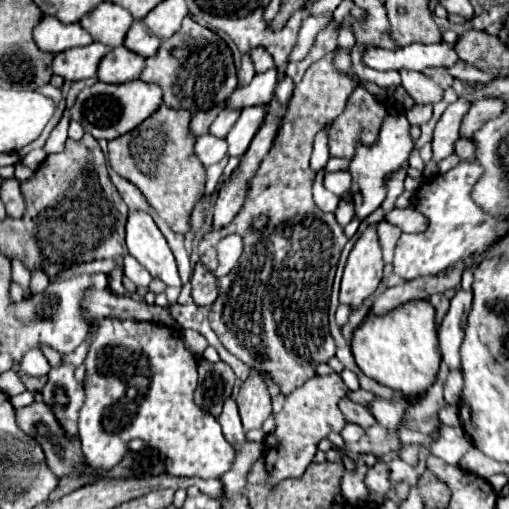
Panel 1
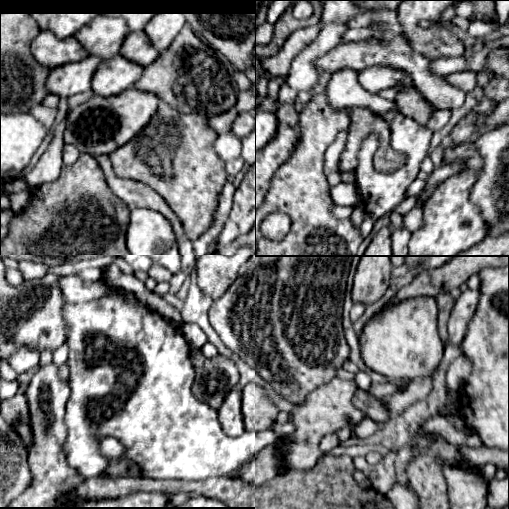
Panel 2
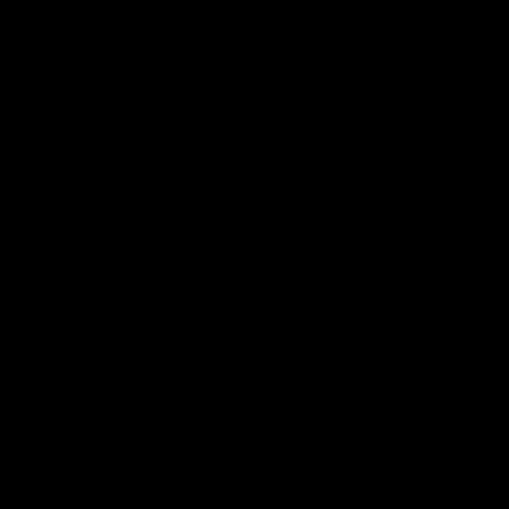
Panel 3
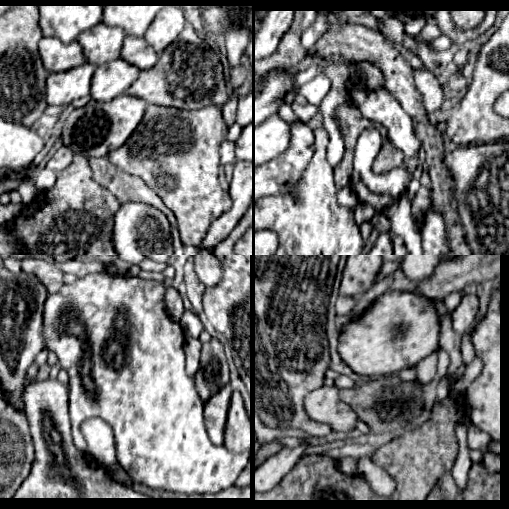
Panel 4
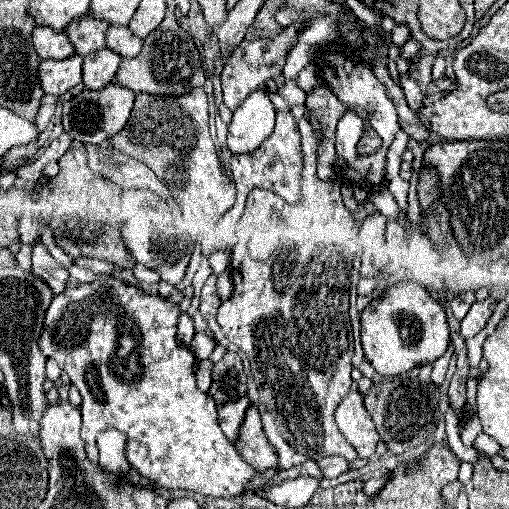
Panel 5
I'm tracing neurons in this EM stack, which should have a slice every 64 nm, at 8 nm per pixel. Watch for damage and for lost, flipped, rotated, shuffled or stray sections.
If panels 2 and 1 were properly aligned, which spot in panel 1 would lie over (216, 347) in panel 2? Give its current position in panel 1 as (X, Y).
(216, 349)

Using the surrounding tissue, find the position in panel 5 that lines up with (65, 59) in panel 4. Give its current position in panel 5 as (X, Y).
(58, 47)

